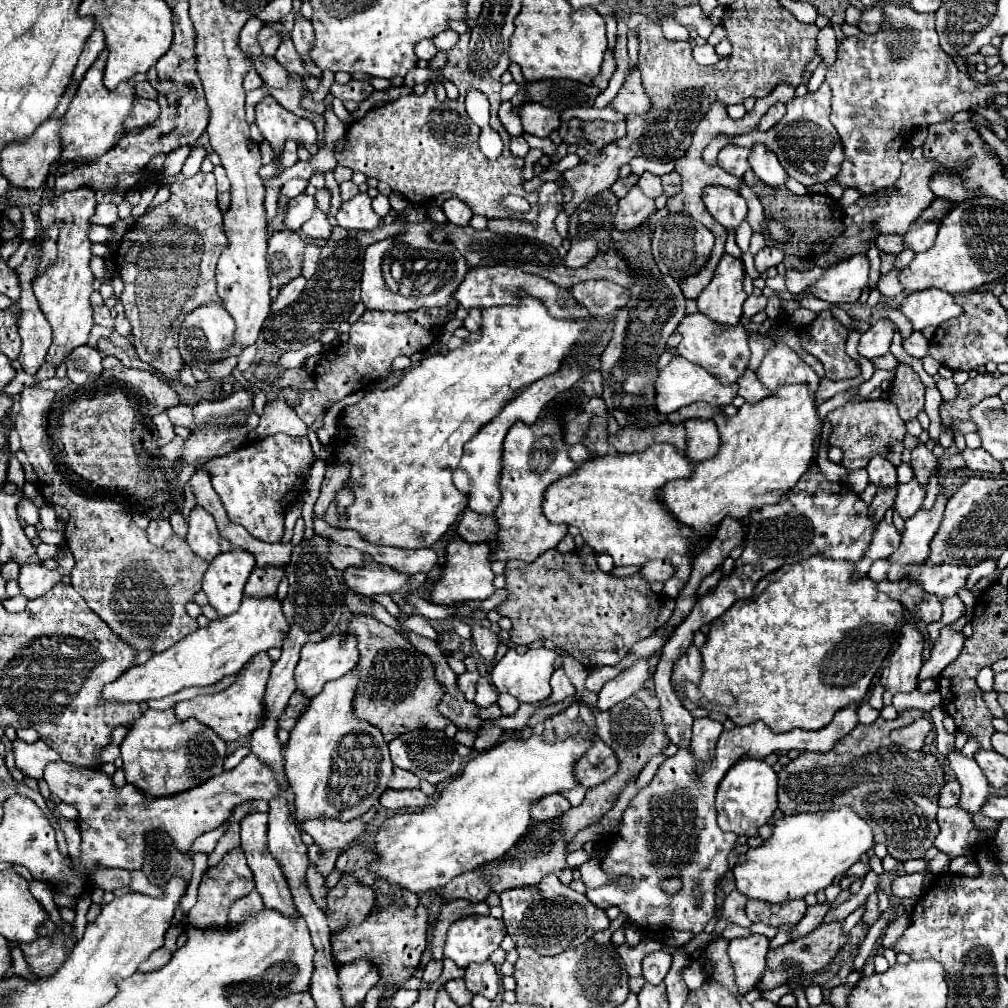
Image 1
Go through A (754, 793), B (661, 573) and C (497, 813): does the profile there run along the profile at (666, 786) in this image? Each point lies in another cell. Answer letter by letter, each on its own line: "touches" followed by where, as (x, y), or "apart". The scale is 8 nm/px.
A: touches (716, 792)
B: apart
C: apart

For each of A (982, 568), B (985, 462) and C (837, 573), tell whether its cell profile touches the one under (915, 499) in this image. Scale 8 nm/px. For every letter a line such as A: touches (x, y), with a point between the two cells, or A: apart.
A: apart
B: apart
C: apart

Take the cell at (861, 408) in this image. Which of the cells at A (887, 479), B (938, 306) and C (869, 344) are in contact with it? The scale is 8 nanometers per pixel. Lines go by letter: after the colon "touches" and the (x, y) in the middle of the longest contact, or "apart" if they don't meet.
A: touches (884, 457)
B: apart
C: apart

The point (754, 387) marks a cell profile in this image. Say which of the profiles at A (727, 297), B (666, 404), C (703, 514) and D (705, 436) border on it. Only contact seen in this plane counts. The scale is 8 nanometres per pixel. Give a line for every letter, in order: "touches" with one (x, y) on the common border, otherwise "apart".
A: apart
B: touches (738, 387)
C: touches (760, 400)
D: apart

